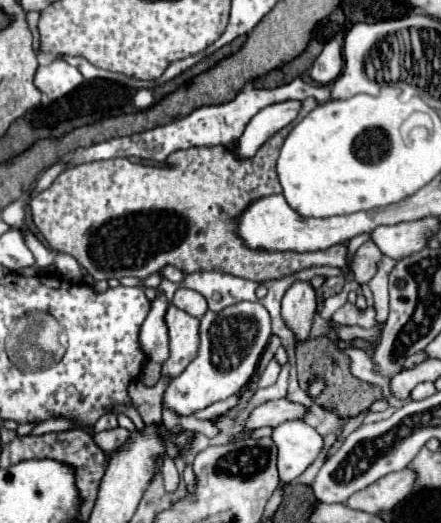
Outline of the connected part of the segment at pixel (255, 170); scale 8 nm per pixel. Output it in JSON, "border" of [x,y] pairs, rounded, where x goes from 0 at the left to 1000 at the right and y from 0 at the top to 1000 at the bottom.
{"border":[[[694,189],[685,197],[685,212],[671,224],[671,231],[662,231],[658,239],[621,254],[580,289],[580,296],[562,304],[544,304],[540,296],[531,296],[531,281],[485,277],[485,281],[431,281],[399,289],[379,302],[370,319],[281,300],[159,319],[122,342],[118,358],[73,377],[68,384],[73,426],[82,430],[82,438],[95,446],[100,461],[118,476],[132,480],[150,476],[150,484],[163,488],[213,537],[222,533],[245,537],[254,530],[277,533],[290,526],[327,533],[345,522],[358,522],[358,514],[367,514],[372,507],[395,507],[413,522],[440,522],[454,514],[503,514],[508,522],[540,526],[580,541],[630,533],[671,522],[680,514],[694,514],[703,507],[780,511],[785,503],[780,468],[757,468],[721,484],[585,484],[558,476],[558,468],[549,468],[549,461],[540,461],[540,449],[531,446],[531,415],[540,415],[540,407],[558,400],[567,384],[639,365],[626,338],[626,304],[630,304],[635,277],[644,273],[662,243],[680,235],[717,201],[721,193]]]}

